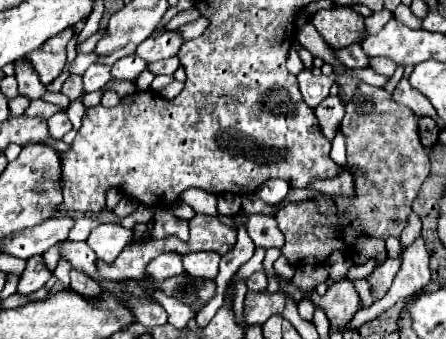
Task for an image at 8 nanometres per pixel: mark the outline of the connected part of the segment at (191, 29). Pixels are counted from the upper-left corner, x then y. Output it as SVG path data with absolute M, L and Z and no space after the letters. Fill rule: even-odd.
M200 17L196 21L180 26L178 32L180 32L180 36L182 36L184 41L189 41L200 36L206 30L207 26L207 19Z

